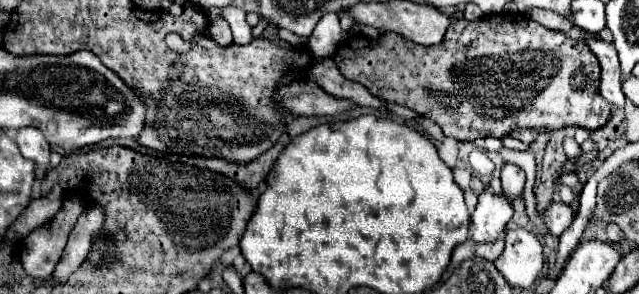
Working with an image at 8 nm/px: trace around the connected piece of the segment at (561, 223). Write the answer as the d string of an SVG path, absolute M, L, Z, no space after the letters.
M551 203L543 215L543 223L547 225L553 237L561 237L563 231L573 223L573 219L575 219L575 211L571 205L565 203Z

